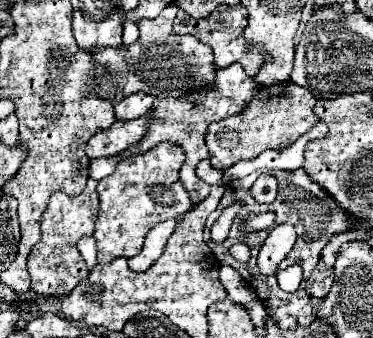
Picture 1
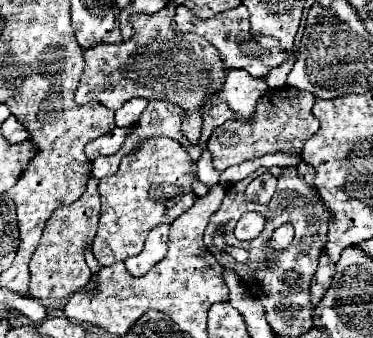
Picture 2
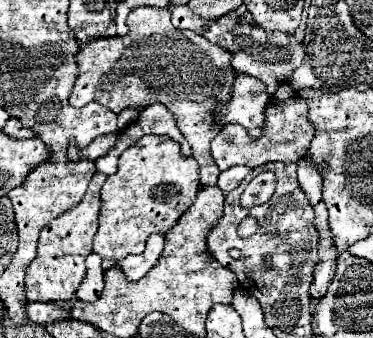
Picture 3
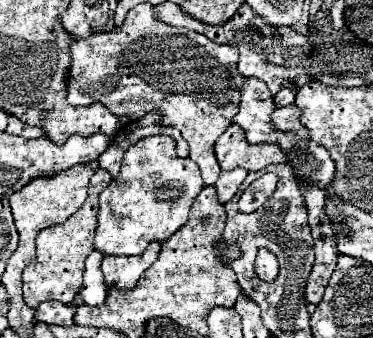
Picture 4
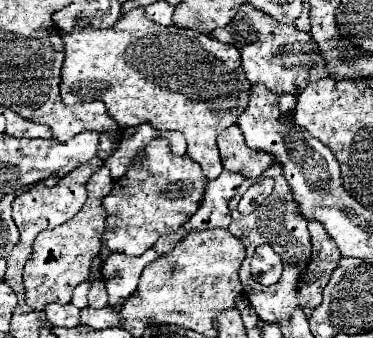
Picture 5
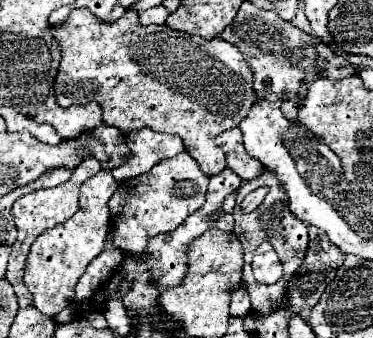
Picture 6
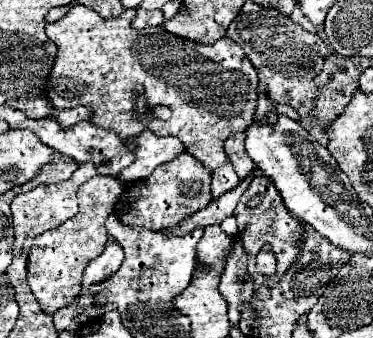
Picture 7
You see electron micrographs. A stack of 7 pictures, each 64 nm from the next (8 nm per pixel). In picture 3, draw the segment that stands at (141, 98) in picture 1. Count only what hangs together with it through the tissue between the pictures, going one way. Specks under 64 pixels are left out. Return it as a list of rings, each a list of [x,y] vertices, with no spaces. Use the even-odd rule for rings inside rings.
[[[127,108],[120,112],[120,114],[118,114],[119,129],[124,130],[127,125],[134,122],[132,119],[137,120],[138,114],[140,114],[140,110],[136,110],[136,108]]]

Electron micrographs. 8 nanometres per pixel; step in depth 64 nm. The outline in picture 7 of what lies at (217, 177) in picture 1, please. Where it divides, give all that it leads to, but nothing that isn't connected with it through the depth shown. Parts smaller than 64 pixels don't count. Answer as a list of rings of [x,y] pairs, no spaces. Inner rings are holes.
[[[74,6],[74,8],[70,8],[70,12],[68,12],[64,18],[60,18],[58,22],[46,24],[46,34],[48,34],[48,38],[50,38],[50,40],[56,44],[56,48],[58,48],[56,60],[54,60],[54,66],[52,66],[52,72],[48,74],[48,102],[52,104],[52,108],[76,108],[76,106],[88,106],[88,108],[92,108],[94,116],[92,116],[90,122],[96,124],[96,126],[100,126],[100,128],[106,128],[106,130],[116,132],[122,142],[126,142],[126,140],[132,138],[132,136],[138,136],[144,128],[148,128],[148,130],[152,130],[156,136],[176,136],[176,138],[184,144],[186,152],[190,152],[196,160],[200,160],[200,162],[204,164],[204,168],[210,170],[210,172],[216,170],[216,168],[220,168],[220,166],[224,166],[224,164],[228,164],[228,154],[224,152],[224,140],[226,140],[228,136],[236,134],[236,132],[244,132],[244,130],[252,124],[252,118],[254,118],[254,112],[256,112],[256,102],[258,102],[258,76],[256,76],[256,68],[252,66],[252,62],[248,60],[248,56],[244,54],[244,50],[242,50],[234,40],[230,40],[230,38],[222,38],[222,40],[218,40],[216,44],[210,44],[210,46],[208,46],[208,44],[196,44],[196,42],[190,42],[190,40],[184,40],[184,38],[176,38],[176,36],[164,32],[162,26],[152,26],[152,28],[146,28],[146,30],[134,30],[134,28],[130,26],[130,22],[134,20],[134,16],[136,16],[136,10],[124,10],[124,12],[122,12],[120,16],[116,16],[116,18],[102,18],[102,16],[98,16],[96,12],[92,12],[92,8],[88,8],[88,6]],[[138,84],[142,84],[142,86],[146,88],[146,94],[144,94],[144,96],[146,96],[146,102],[148,102],[148,104],[152,104],[152,106],[164,104],[164,106],[168,106],[168,108],[172,110],[172,118],[170,118],[168,122],[156,120],[156,118],[148,118],[146,122],[144,122],[144,120],[136,120],[136,118],[138,118],[138,112],[134,110],[134,104],[136,104],[134,86],[138,86]]]

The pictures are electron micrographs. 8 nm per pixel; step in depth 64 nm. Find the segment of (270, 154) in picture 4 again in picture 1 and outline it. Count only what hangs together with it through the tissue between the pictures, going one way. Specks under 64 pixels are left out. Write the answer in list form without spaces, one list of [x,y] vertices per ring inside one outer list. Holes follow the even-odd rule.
[[[292,82],[278,86],[262,86],[242,114],[230,116],[222,122],[214,122],[208,126],[206,146],[210,150],[212,166],[216,170],[226,170],[240,160],[260,156],[268,148],[288,148],[300,136],[304,136],[314,124],[318,124],[318,116],[312,112],[314,104],[316,98]]]

